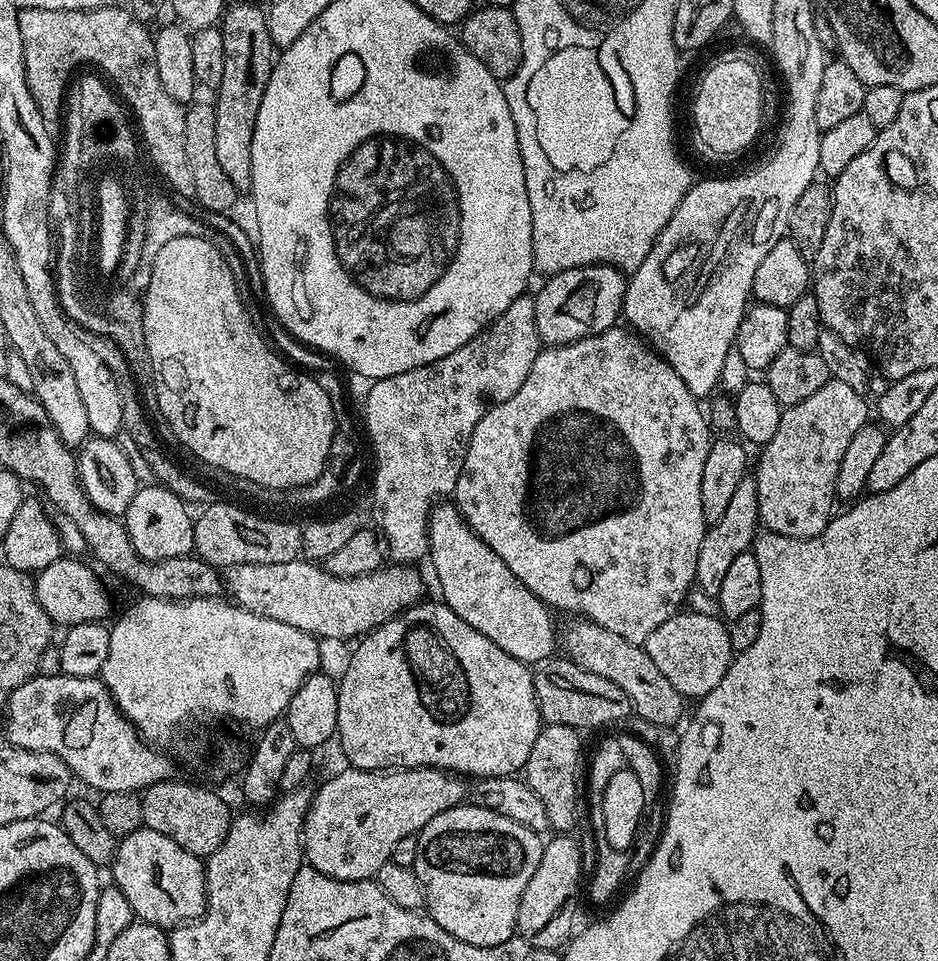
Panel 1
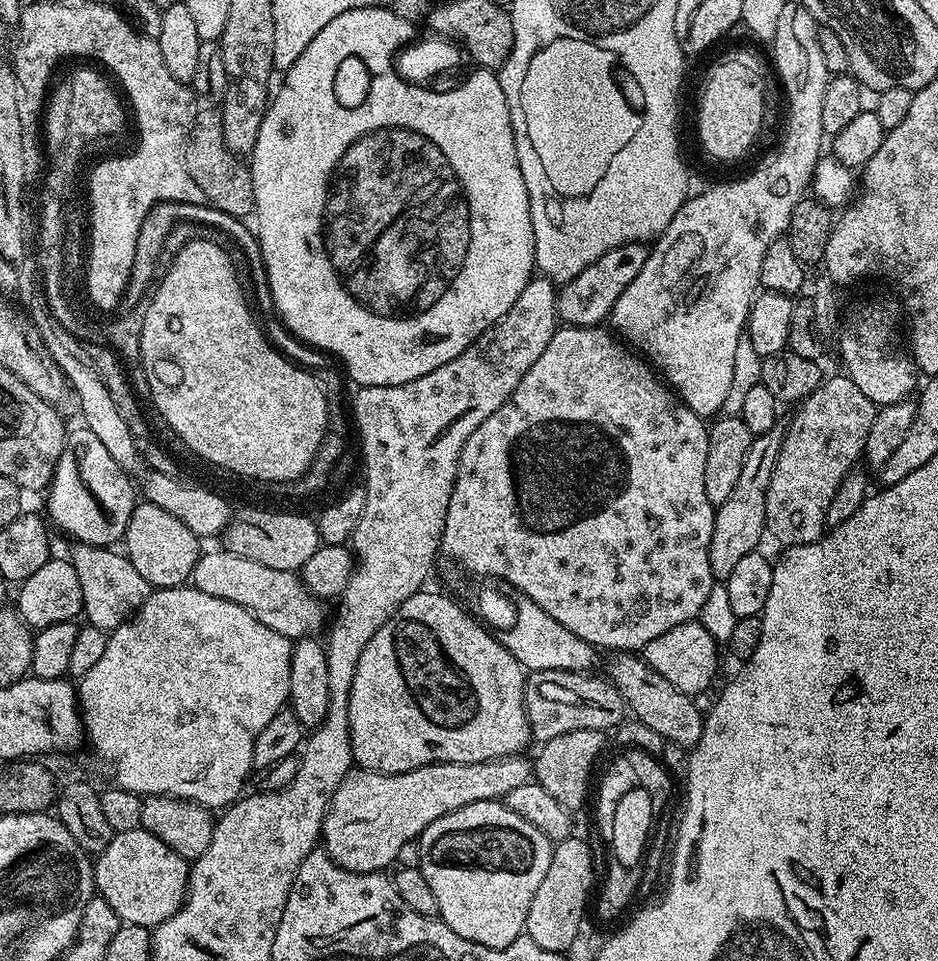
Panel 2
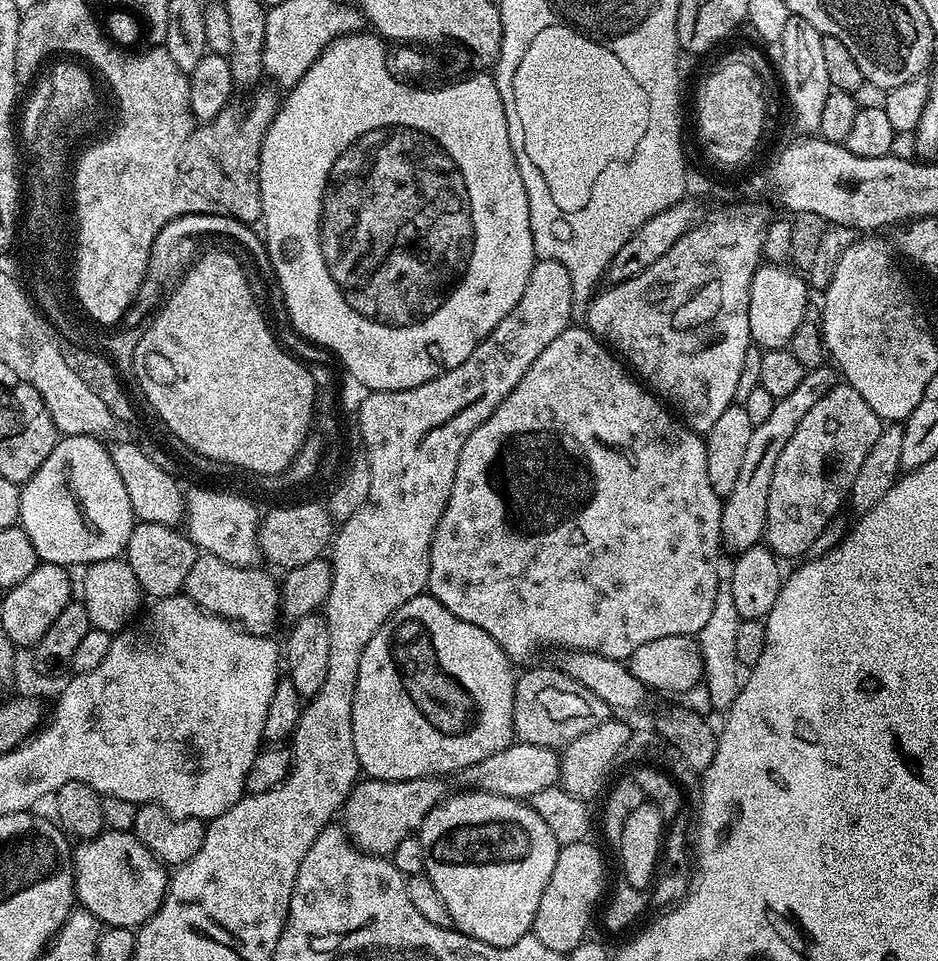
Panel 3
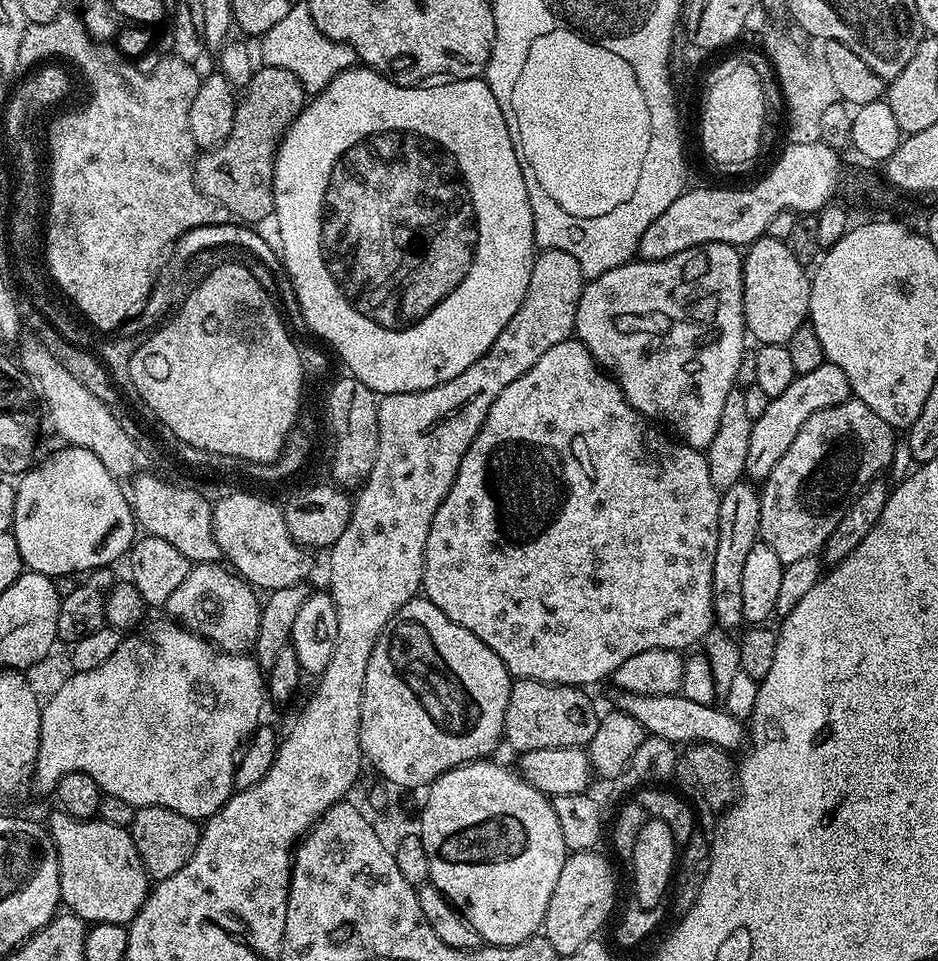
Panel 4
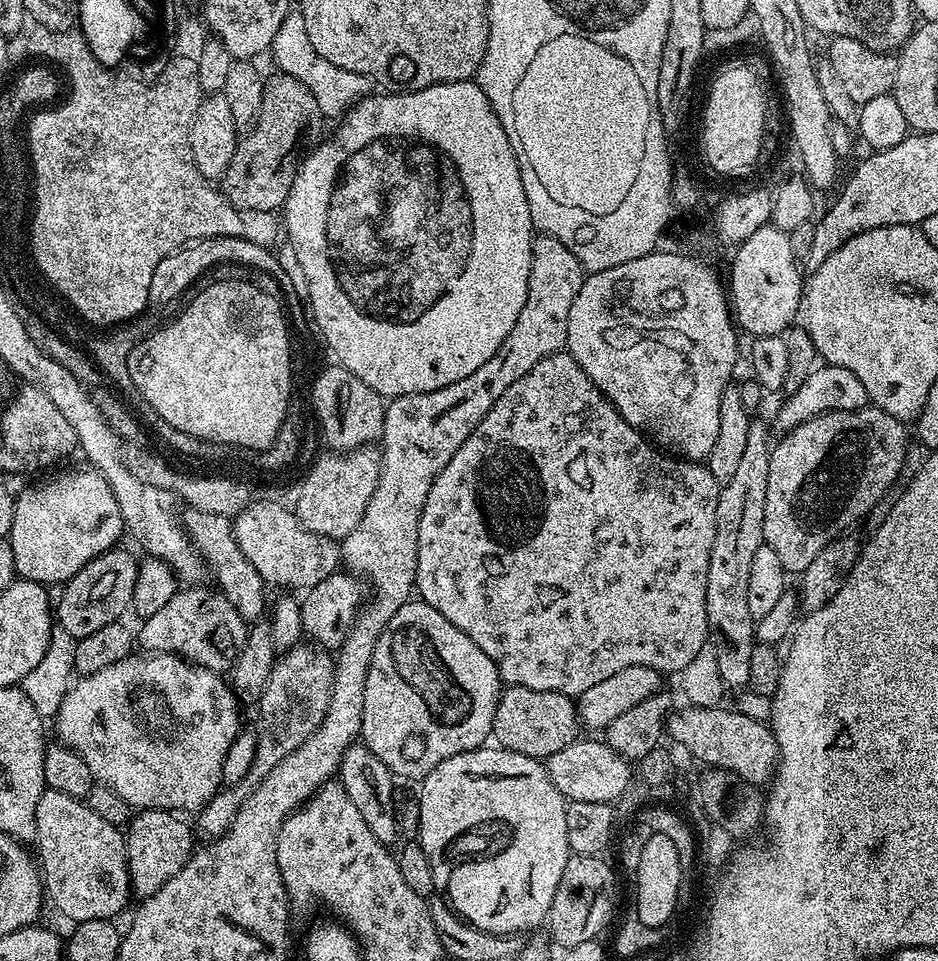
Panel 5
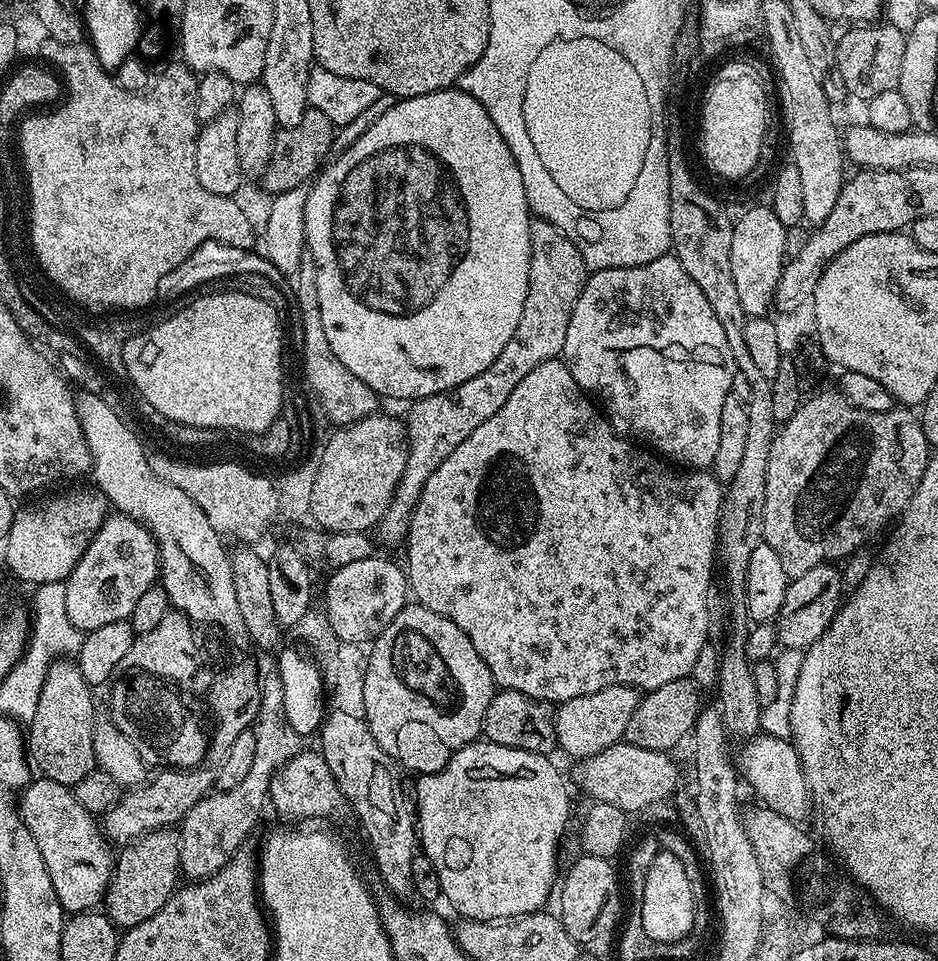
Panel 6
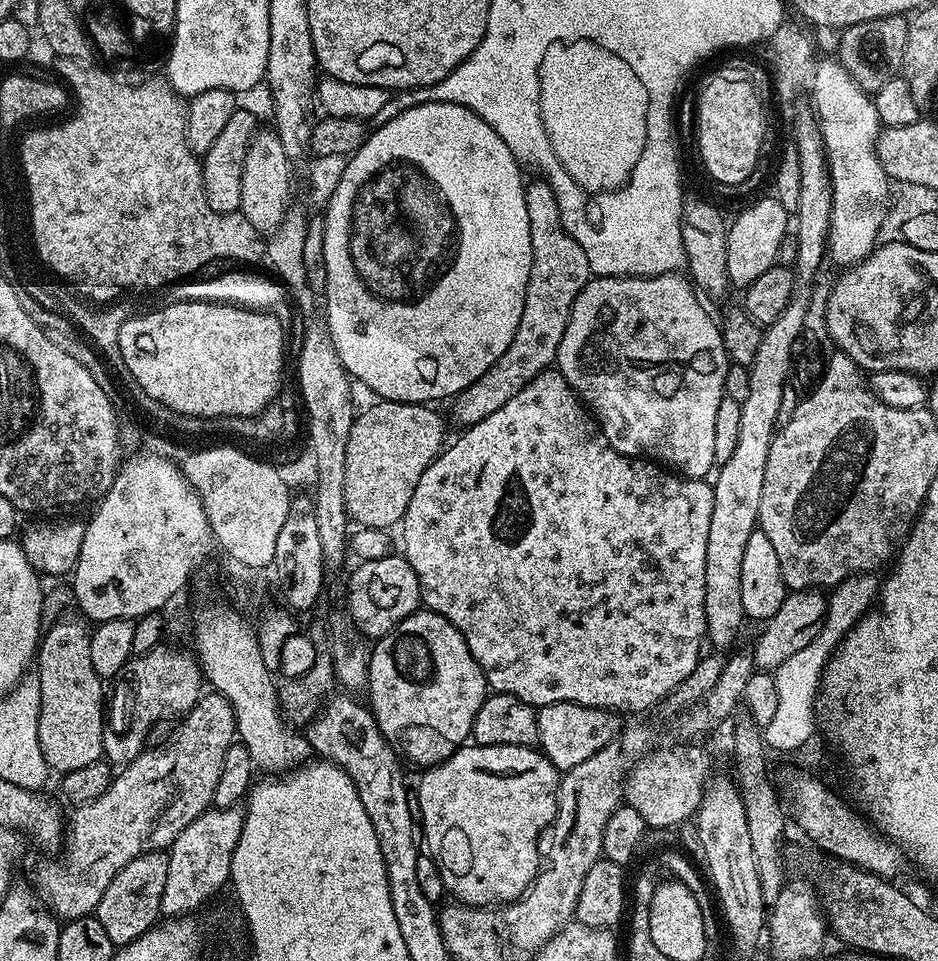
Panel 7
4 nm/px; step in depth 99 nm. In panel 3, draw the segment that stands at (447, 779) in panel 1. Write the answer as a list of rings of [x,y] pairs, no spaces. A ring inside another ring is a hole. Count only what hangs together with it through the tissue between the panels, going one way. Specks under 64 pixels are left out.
[[[513,742],[507,744],[498,754],[482,758],[482,762],[466,766],[462,770],[463,787],[477,792],[489,792],[511,800],[527,801],[538,790],[555,788],[560,782],[560,752],[546,746],[534,746]],[[423,776],[417,780],[374,780],[364,778],[357,783],[348,796],[342,809],[342,824],[356,847],[372,856],[391,857],[394,846],[402,838],[413,835],[423,826],[424,820],[436,809],[437,804],[445,799],[443,779],[434,776]]]

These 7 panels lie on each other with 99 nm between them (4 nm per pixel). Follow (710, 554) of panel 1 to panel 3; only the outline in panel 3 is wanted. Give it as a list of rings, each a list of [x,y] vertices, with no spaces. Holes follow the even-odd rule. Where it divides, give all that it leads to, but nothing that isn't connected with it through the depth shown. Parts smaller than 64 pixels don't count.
[[[825,366],[805,371],[802,382],[790,394],[779,397],[774,411],[761,424],[753,427],[750,442],[746,446],[746,455],[742,458],[742,467],[738,470],[738,478],[734,482],[734,490],[723,497],[722,530],[720,531],[720,547],[725,553],[739,554],[750,550],[765,539],[766,502],[770,498],[770,478],[774,478],[774,466],[778,466],[778,458],[798,430],[798,422],[806,418],[806,413],[823,398],[838,382],[835,367]]]

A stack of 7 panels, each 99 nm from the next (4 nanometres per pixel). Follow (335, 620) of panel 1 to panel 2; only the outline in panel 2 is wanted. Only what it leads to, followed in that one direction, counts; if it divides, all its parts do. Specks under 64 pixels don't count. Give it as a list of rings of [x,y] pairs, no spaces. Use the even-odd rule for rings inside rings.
[[[227,550],[219,551],[201,554],[192,571],[191,587],[202,590],[202,594],[214,594],[214,598],[226,598],[226,602],[242,606],[242,610],[254,614],[262,626],[278,630],[278,634],[293,642],[311,637],[320,627],[325,627],[325,605],[297,573],[270,570],[270,566],[262,566],[262,562],[250,562],[250,558],[236,556]]]

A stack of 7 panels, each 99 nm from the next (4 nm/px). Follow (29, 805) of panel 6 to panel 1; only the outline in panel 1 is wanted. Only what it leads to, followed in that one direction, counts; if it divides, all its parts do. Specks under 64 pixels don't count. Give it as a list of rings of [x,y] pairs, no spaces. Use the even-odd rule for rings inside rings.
[[[141,826],[117,843],[116,857],[110,865],[111,883],[126,894],[126,902],[130,902],[137,921],[171,930],[200,919],[208,907],[204,866],[201,857],[190,854],[190,850],[182,850],[174,838]]]

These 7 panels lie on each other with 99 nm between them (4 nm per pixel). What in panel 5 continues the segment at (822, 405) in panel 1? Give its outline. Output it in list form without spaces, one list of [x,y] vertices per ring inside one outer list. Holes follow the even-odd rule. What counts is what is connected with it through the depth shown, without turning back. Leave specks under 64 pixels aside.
[[[875,406],[853,412],[823,412],[820,416],[810,418],[810,422],[802,422],[802,426],[798,426],[793,432],[787,433],[783,437],[784,441],[773,447],[770,458],[770,482],[766,482],[766,518],[762,518],[762,530],[764,531],[765,544],[770,546],[770,550],[774,550],[774,554],[778,554],[785,573],[802,574],[806,570],[806,566],[810,566],[810,562],[814,562],[814,558],[818,555],[818,550],[822,550],[822,546],[826,546],[834,538],[841,536],[845,530],[855,529],[852,527],[891,490],[892,483],[899,478],[900,471],[904,468],[904,459],[908,456],[910,432],[909,429],[907,432],[904,428],[907,428],[905,421],[894,418]]]

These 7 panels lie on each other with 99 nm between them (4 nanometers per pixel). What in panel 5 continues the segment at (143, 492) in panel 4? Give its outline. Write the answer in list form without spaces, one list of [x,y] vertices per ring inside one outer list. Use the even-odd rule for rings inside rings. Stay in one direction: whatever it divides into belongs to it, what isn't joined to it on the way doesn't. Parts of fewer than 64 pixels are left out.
[[[188,508],[182,516],[182,523],[194,545],[200,552],[205,565],[216,571],[215,583],[219,591],[223,592],[226,599],[242,614],[242,618],[249,624],[255,623],[265,615],[264,591],[266,585],[264,579],[254,570],[254,565],[242,554],[242,546],[238,546],[236,535],[232,529],[233,521],[222,514],[206,514],[197,508]]]

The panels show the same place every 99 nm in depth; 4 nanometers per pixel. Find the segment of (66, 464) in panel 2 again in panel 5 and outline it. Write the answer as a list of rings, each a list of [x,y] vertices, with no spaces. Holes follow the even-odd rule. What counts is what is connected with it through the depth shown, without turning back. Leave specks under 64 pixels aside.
[[[91,466],[72,468],[69,472],[60,472],[49,478],[45,484],[37,488],[28,488],[16,498],[14,510],[14,526],[10,543],[14,554],[16,576],[25,580],[33,580],[45,586],[63,585],[78,574],[94,558],[117,547],[116,540],[125,535],[122,522],[122,510],[118,510],[118,502],[101,472]]]

